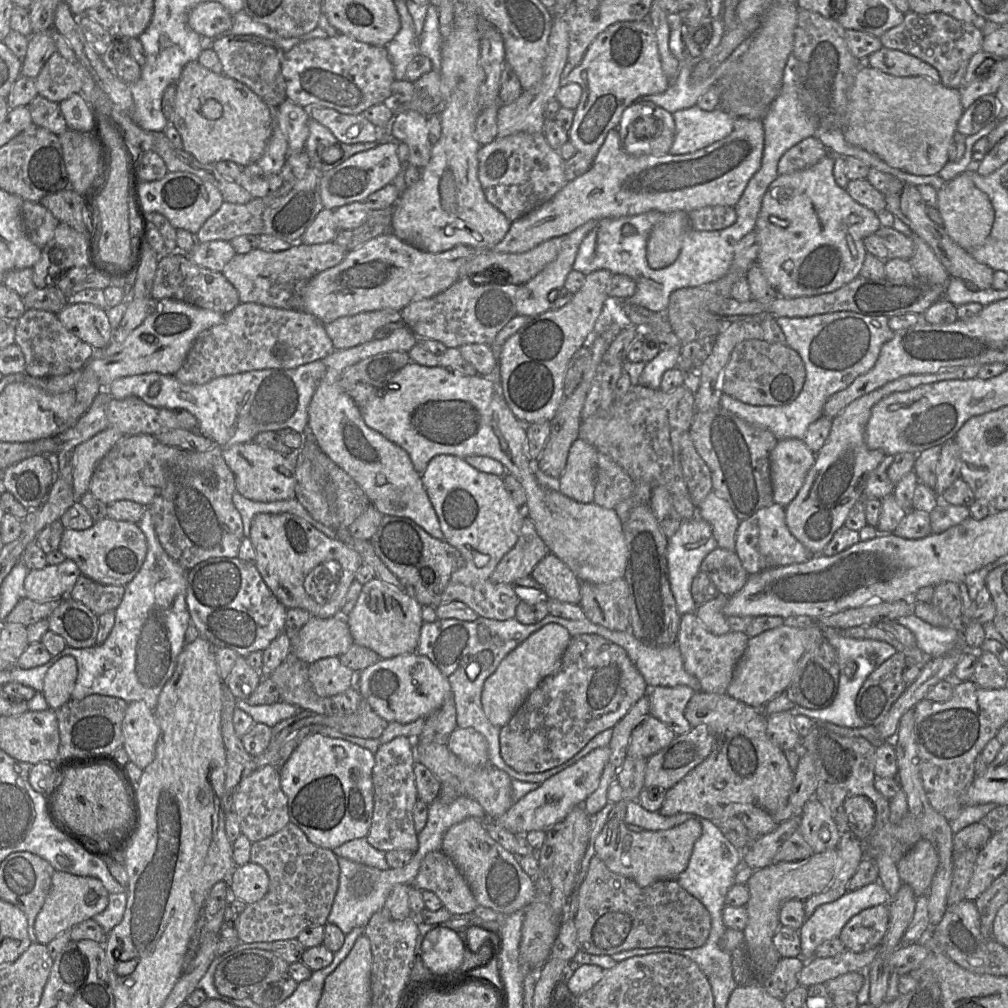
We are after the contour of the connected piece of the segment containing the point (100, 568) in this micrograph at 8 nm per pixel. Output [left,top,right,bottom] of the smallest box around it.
[58,517,147,586]

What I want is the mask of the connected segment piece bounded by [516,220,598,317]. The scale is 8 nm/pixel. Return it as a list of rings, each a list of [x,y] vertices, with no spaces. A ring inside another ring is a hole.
[[[590,220],[569,234],[561,236],[562,242],[556,258],[528,282],[517,287],[517,314],[534,317],[550,309],[549,293],[564,286],[565,279],[572,270],[579,245],[597,222]]]

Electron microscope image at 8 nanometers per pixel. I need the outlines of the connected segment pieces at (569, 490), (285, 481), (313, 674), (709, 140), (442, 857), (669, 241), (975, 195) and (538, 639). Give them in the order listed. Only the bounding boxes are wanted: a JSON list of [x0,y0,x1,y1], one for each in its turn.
[[559,438,598,503],[222,441,295,502],[309,657,356,697],[669,105,737,153],[414,850,478,915],[647,213,691,269],[936,170,995,252],[481,624,571,726]]

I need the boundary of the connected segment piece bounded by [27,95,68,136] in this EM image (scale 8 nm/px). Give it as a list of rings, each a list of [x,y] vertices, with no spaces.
[[[37,95],[27,108],[31,113],[32,123],[34,125],[46,128],[58,136],[68,129],[59,103]]]

